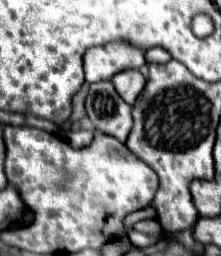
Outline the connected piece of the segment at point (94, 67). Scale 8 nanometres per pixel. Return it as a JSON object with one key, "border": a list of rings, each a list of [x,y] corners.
{"border":[[[108,42],[104,46],[88,48],[84,54],[84,80],[90,84],[112,80],[112,76],[120,70],[144,66],[144,56],[146,50],[140,50],[128,42]]]}

